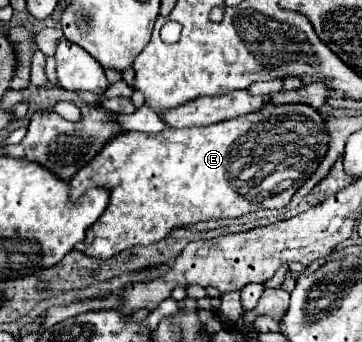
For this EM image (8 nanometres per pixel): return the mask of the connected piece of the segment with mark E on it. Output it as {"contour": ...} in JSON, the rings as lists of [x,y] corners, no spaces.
{"contour":[[[269,104],[267,108],[261,108],[259,112],[247,114],[247,116],[239,116],[233,120],[225,120],[225,122],[217,122],[211,126],[193,126],[193,128],[171,128],[165,126],[165,130],[157,132],[157,134],[145,134],[145,132],[121,132],[117,136],[113,136],[97,154],[95,160],[91,160],[87,166],[83,166],[73,178],[71,178],[71,200],[79,198],[85,190],[93,188],[93,186],[107,186],[111,190],[111,200],[107,210],[99,216],[99,220],[87,230],[87,238],[83,244],[83,252],[89,256],[97,256],[97,258],[111,258],[115,254],[119,254],[119,250],[137,246],[137,244],[153,244],[155,240],[161,240],[163,236],[167,236],[167,232],[175,226],[187,226],[187,224],[195,224],[201,220],[217,220],[217,218],[237,218],[243,216],[247,212],[255,212],[261,208],[283,208],[289,204],[291,196],[311,178],[311,174],[317,170],[317,166],[321,164],[321,160],[325,158],[329,148],[329,134],[327,134],[327,126],[323,116],[309,104]]]}

